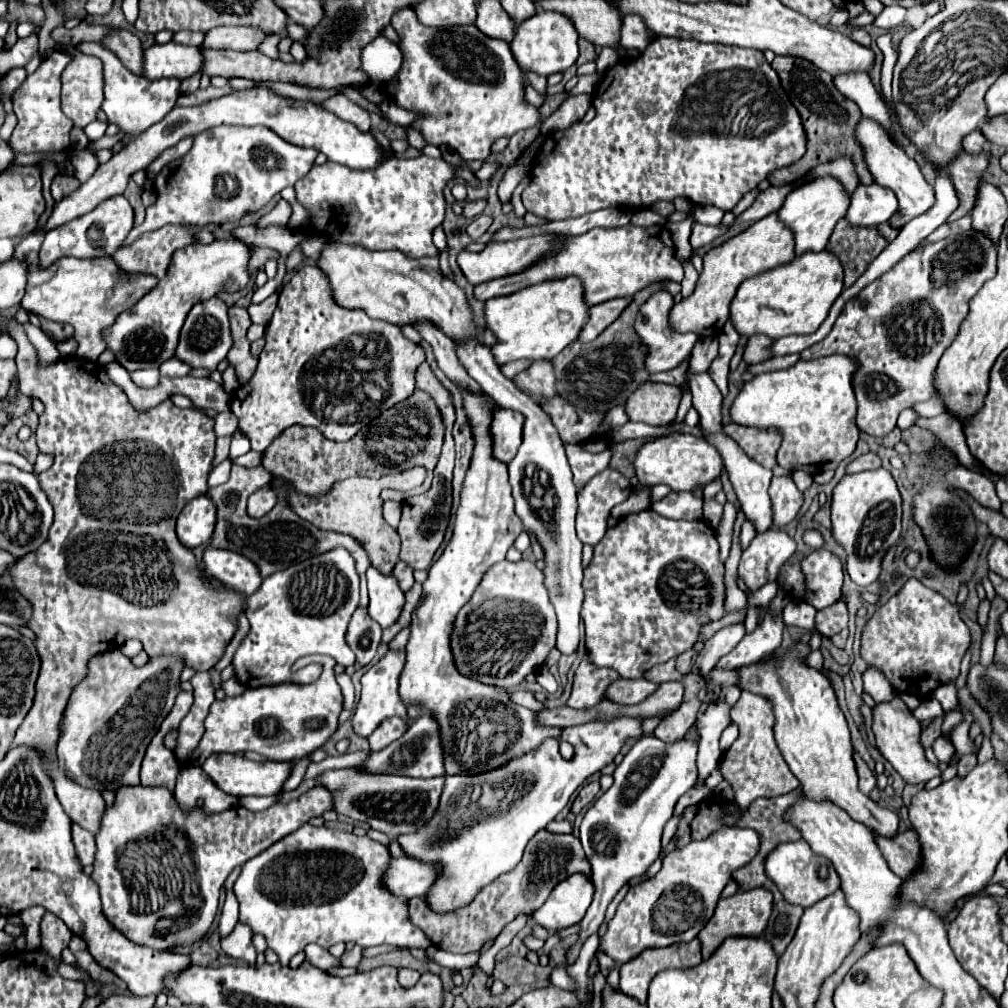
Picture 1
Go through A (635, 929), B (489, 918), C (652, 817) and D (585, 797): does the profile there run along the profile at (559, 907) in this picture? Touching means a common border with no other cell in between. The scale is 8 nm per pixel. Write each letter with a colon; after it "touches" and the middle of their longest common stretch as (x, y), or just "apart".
A: apart
B: touches (557, 884)
C: touches (592, 899)
D: apart

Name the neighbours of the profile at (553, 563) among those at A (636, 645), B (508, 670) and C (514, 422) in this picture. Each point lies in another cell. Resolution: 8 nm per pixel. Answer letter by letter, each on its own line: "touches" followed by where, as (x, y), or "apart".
A: touches (583, 595)
B: touches (552, 606)
C: touches (522, 428)

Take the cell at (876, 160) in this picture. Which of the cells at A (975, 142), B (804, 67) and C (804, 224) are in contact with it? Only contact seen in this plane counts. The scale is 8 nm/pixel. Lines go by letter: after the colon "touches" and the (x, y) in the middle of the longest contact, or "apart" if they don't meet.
A: apart
B: touches (862, 151)
C: apart

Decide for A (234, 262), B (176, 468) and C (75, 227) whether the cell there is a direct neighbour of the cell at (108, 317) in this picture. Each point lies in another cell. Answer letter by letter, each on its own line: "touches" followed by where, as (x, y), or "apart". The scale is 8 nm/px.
A: touches (125, 310)
B: touches (84, 358)
C: touches (63, 256)

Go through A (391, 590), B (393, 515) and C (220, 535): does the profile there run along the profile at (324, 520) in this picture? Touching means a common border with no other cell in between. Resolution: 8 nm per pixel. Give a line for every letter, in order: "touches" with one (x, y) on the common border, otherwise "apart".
A: touches (379, 570)
B: touches (384, 517)
C: touches (308, 520)

